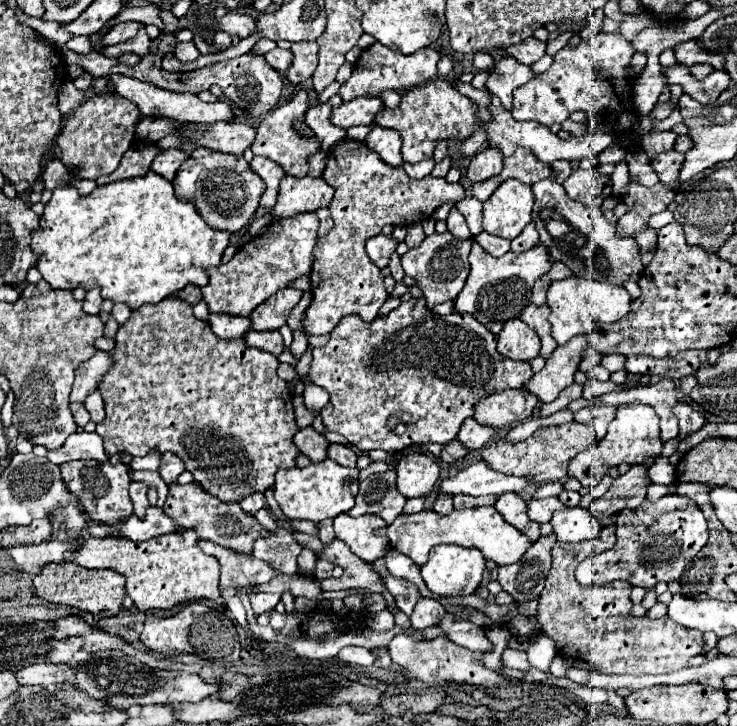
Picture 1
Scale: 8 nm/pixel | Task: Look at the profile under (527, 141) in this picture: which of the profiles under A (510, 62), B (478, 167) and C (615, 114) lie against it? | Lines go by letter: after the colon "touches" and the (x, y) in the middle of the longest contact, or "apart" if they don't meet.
A: touches (501, 102)
B: touches (497, 147)
C: touches (527, 120)

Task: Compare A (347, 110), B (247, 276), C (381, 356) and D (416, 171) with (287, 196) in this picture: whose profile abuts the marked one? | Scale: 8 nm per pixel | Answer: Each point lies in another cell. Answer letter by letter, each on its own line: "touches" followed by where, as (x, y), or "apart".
A: apart
B: touches (294, 215)
C: apart
D: apart

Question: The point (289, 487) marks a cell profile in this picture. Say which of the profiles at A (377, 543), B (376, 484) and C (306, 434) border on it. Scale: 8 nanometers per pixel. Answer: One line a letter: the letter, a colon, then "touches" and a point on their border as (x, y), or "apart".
A: touches (340, 513)
B: touches (356, 495)
C: touches (319, 461)

